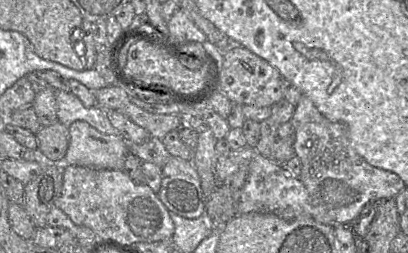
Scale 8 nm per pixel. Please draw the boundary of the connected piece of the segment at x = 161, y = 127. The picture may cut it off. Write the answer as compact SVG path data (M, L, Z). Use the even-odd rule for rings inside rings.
M131 100L125 107L117 109L133 123L144 128L151 137L162 140L167 133L178 130L181 121L178 114L153 114L136 105L136 100Z

